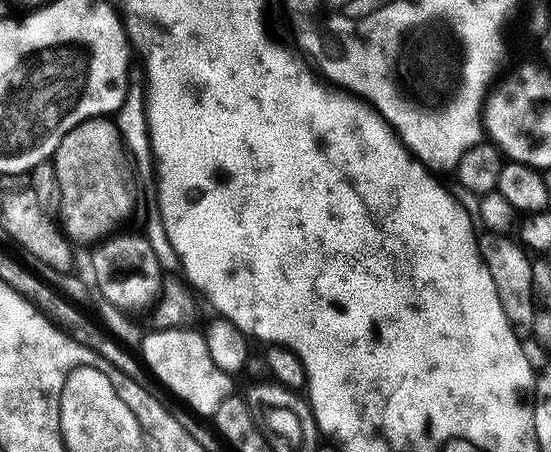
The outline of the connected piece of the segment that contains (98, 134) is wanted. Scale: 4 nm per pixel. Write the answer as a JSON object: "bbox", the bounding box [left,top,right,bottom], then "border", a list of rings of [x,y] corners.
{"bbox":[50,116,136,245],"border":[[[95,116],[74,126],[56,147],[50,163],[58,178],[58,214],[64,218],[62,227],[69,240],[91,245],[110,236],[117,227],[115,224],[131,214],[136,196],[132,193],[132,180],[128,177],[130,164],[115,119]]]}

